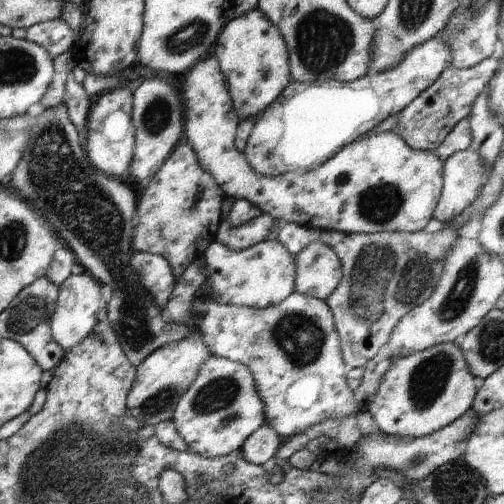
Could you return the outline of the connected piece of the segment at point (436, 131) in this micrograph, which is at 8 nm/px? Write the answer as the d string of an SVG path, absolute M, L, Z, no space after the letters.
M498 54L468 69L446 68L432 86L396 115L396 128L393 132L415 150L436 151L454 130L454 126L470 116L472 100L481 91L488 89L489 81L496 70Z

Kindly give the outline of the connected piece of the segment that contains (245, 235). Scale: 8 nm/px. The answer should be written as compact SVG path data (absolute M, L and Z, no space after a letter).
M266 213L252 218L242 226L230 226L227 221L222 221L216 234L216 241L230 250L245 250L263 242L275 225L276 219Z

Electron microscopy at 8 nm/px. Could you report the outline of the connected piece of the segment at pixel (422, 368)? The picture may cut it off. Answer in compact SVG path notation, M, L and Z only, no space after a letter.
M455 342L436 344L416 354L392 356L389 359L390 368L386 370L372 402L368 402L366 411L384 434L407 439L426 437L455 422L472 408L477 394L476 376L464 360L464 350L460 350L460 346Z

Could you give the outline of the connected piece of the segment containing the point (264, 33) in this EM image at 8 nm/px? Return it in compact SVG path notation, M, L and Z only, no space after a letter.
M258 6L224 26L213 46L212 54L218 60L240 123L257 118L292 82L284 36Z

